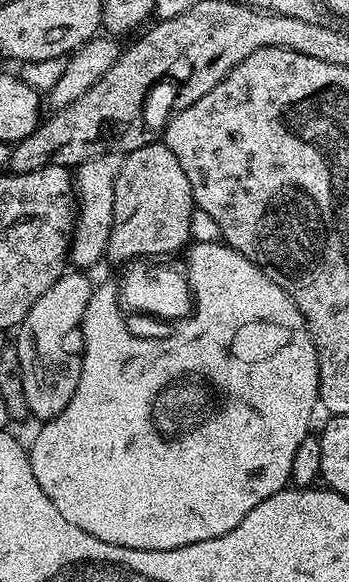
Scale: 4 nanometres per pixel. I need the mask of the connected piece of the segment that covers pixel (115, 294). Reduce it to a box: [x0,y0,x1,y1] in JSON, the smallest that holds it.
[28,241,319,550]

